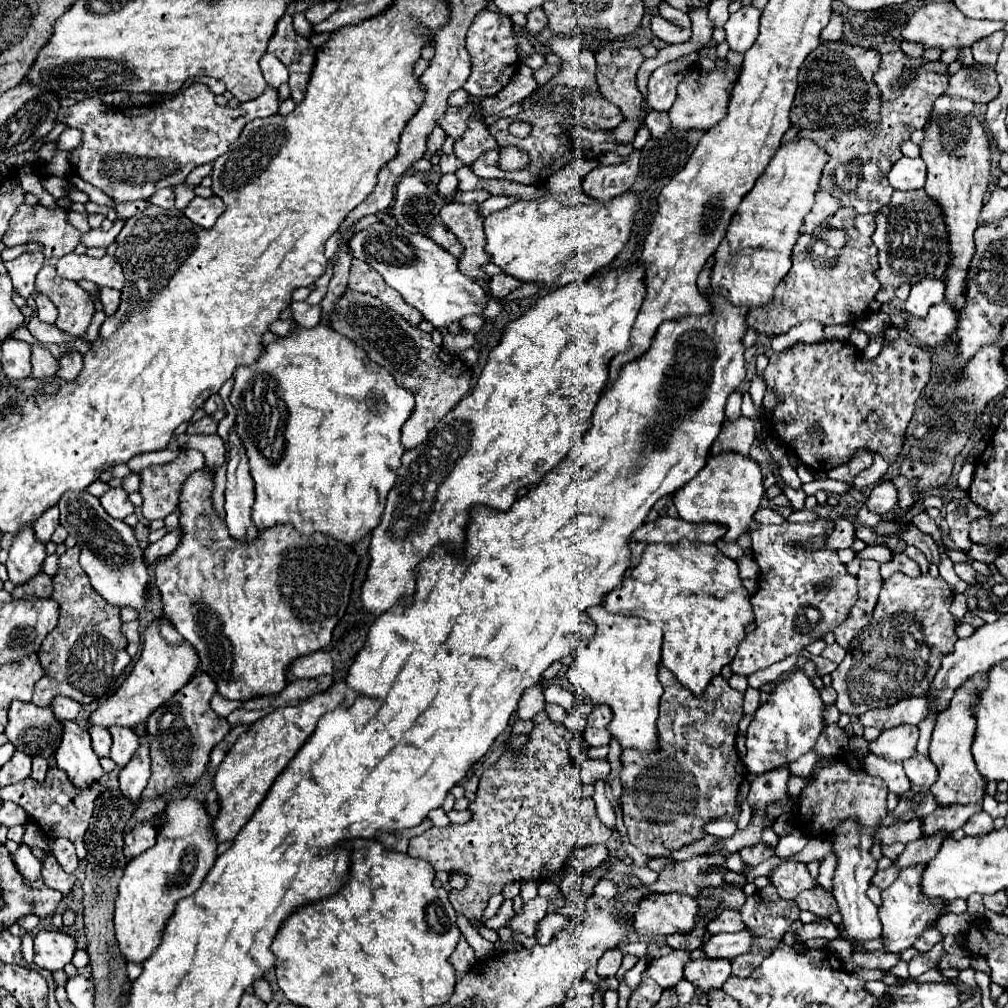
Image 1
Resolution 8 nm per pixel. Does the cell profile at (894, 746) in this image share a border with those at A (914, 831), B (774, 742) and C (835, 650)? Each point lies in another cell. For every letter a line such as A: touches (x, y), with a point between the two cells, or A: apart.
A: apart
B: apart
C: apart

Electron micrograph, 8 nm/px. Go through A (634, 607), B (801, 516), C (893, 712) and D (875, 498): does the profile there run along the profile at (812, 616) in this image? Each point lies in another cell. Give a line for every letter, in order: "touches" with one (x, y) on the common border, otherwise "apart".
A: touches (752, 608)
B: touches (800, 522)
C: apart
D: apart

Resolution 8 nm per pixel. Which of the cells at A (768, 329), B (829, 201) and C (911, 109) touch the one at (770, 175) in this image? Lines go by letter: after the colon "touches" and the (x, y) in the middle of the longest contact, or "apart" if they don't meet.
A: touches (779, 282)
B: touches (808, 213)
C: touches (824, 150)

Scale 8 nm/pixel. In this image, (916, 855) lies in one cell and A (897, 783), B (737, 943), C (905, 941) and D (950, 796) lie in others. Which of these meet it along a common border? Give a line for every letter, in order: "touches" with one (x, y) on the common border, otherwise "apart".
A: apart
B: apart
C: touches (912, 865)
D: apart

